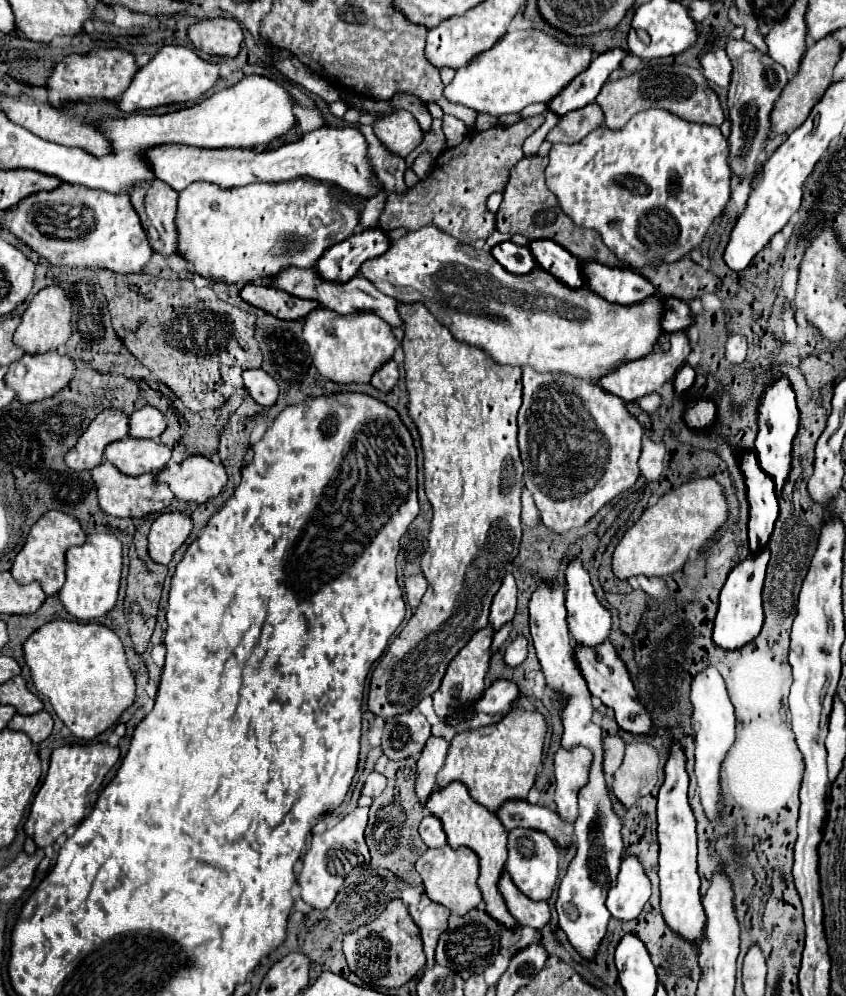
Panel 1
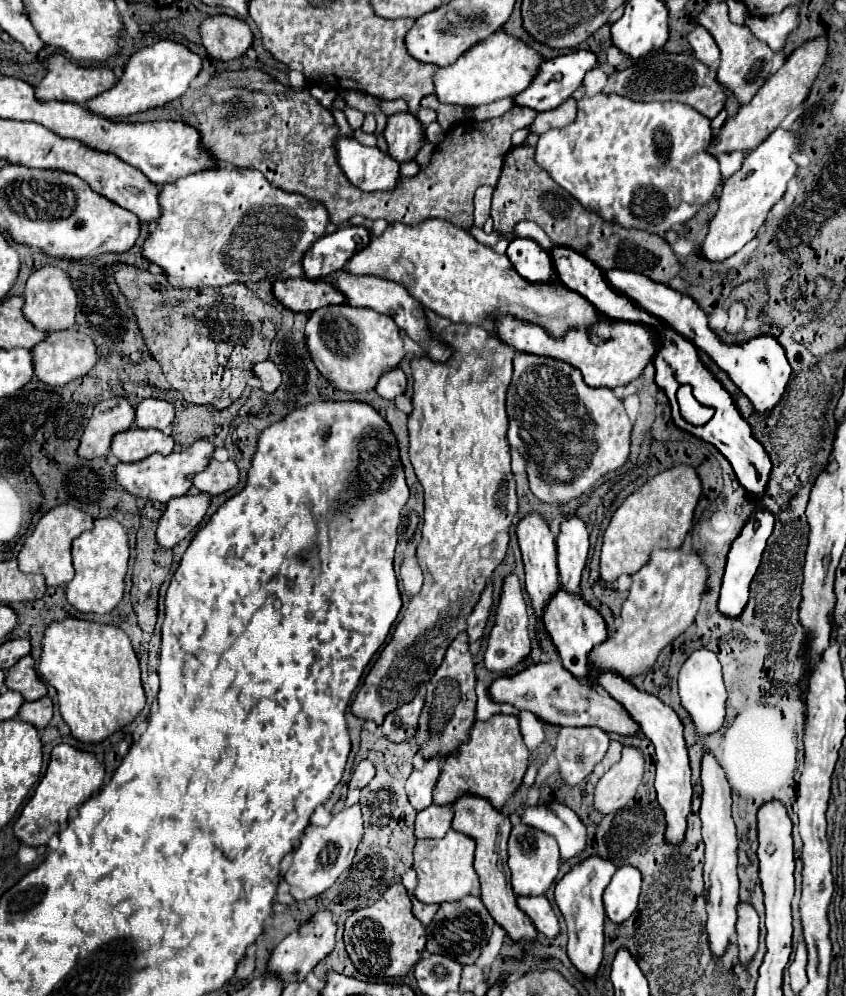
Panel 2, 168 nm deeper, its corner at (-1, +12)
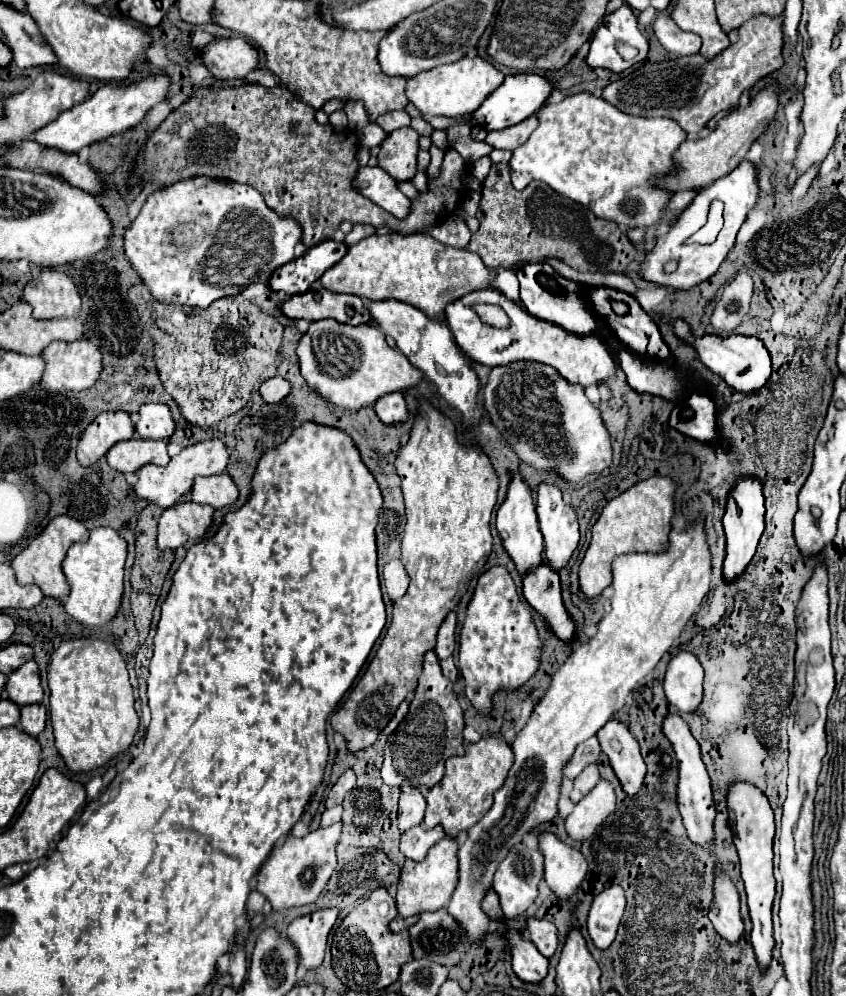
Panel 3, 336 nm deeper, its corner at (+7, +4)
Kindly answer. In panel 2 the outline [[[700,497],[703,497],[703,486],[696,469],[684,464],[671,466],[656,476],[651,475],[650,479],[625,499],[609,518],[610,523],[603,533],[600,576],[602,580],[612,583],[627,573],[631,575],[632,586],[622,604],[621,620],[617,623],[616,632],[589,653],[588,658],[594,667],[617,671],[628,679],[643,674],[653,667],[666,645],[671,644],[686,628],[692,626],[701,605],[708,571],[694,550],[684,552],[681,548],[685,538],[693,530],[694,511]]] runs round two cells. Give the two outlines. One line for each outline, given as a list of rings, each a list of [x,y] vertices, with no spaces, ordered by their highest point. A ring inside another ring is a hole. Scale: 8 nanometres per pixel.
[[[671,466],[656,476],[651,475],[609,518],[600,554],[602,580],[612,583],[624,573],[636,573],[649,563],[652,553],[658,549],[682,548],[685,538],[693,530],[694,511],[700,497],[703,497],[702,482],[692,466]]]
[[[681,548],[658,549],[652,553],[649,563],[633,573],[631,579],[632,586],[626,601],[622,604],[621,620],[617,623],[616,632],[602,644],[596,645],[588,657],[594,667],[617,671],[628,679],[650,670],[662,649],[671,644],[671,641],[681,635],[686,628],[692,626],[701,605],[701,597],[703,597],[708,580],[708,571],[694,550],[684,552]]]

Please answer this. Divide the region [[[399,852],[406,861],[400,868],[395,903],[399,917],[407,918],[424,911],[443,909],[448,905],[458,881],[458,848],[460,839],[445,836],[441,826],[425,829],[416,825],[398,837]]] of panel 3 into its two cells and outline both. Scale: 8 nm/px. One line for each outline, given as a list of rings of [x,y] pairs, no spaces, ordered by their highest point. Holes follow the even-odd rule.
[[[416,825],[416,827],[409,829],[398,837],[398,851],[402,852],[406,860],[422,862],[426,858],[429,849],[444,837],[445,834],[441,826],[425,829],[423,825]]]
[[[445,836],[437,841],[422,862],[406,860],[400,868],[395,903],[399,917],[407,918],[424,911],[443,909],[448,905],[458,881],[458,848],[460,839]]]

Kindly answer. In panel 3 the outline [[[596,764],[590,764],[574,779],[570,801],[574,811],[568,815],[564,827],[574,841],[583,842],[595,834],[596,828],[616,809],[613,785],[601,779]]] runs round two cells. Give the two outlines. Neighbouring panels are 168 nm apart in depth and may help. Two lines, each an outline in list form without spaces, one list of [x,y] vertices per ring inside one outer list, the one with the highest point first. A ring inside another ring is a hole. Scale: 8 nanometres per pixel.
[[[590,764],[582,770],[582,773],[574,779],[574,785],[572,791],[570,791],[570,801],[571,803],[578,803],[583,797],[586,797],[588,792],[592,791],[592,788],[601,780],[598,773],[599,768],[596,764]]]
[[[598,780],[592,791],[574,804],[574,811],[567,816],[564,823],[566,833],[574,841],[587,841],[615,809],[616,795],[613,785],[607,780]]]

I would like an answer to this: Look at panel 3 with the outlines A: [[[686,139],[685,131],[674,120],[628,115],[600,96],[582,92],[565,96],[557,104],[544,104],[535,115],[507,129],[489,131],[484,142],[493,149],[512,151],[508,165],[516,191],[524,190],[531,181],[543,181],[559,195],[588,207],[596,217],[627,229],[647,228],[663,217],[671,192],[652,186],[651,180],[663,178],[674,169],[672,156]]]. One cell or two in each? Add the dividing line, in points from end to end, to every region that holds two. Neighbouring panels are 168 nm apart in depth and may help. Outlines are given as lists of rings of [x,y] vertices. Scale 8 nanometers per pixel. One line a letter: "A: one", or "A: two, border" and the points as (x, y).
A: two, border (535, 115), (537, 125), (531, 131), (528, 138), (512, 151)

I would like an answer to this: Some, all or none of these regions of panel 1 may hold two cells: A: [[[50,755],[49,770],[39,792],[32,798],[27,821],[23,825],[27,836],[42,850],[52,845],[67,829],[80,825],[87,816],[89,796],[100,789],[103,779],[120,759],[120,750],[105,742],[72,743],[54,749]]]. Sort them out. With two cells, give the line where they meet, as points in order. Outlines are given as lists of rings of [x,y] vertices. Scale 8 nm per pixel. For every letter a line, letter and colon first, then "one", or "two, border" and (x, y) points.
A: one

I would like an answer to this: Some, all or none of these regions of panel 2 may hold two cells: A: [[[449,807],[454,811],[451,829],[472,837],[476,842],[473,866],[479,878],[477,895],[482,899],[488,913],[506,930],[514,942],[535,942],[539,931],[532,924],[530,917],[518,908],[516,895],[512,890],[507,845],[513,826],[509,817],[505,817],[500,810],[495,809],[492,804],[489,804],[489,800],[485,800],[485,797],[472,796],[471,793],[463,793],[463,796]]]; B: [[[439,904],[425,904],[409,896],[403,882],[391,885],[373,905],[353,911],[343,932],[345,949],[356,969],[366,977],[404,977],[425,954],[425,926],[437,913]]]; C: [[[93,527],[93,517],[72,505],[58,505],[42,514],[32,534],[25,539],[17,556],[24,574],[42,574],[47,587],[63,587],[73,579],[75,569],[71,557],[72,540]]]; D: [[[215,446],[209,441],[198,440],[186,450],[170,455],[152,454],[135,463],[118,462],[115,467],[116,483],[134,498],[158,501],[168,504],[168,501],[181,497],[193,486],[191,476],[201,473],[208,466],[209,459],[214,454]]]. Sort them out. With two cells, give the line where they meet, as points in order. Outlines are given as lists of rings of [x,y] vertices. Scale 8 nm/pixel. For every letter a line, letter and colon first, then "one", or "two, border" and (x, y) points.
A: one
B: two, border (411, 896), (413, 915), (424, 926)
C: one
D: one

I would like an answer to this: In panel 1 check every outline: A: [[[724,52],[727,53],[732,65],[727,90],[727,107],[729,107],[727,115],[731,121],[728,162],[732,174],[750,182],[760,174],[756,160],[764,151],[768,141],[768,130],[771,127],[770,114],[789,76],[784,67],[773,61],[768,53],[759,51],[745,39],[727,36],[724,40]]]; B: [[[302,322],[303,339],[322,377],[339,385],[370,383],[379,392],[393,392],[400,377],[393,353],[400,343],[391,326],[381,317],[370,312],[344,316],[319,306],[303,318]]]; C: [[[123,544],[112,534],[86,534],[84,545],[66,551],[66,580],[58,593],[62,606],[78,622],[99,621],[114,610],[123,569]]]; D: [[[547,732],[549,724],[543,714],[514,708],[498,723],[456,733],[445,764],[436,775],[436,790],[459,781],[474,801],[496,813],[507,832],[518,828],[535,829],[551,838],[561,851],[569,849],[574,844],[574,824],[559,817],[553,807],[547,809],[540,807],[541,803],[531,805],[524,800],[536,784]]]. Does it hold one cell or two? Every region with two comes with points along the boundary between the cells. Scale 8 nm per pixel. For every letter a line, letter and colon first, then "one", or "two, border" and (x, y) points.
A: one
B: two, border (392, 360), (388, 360), (370, 378), (370, 382)
C: one
D: two, border (523, 800), (507, 800), (496, 812)

